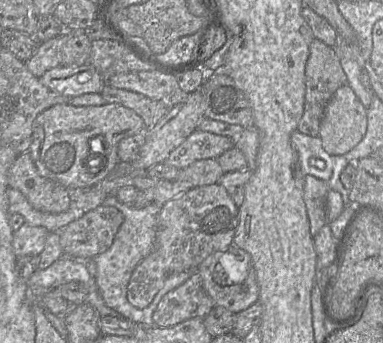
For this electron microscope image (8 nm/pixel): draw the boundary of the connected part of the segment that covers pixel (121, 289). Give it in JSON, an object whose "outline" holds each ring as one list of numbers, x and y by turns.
{"outline":[[114,195,107,196,100,205,116,207,124,215,124,221,116,233,112,245,105,252,92,258,92,261,95,263,95,280,98,292,104,303,120,314,121,317,137,324,155,326,153,313,163,296,183,284,190,277,192,271,183,271,168,276,163,287,158,291,147,307,138,309,131,305,127,299,130,277,135,267,150,254,155,247,157,218,162,205,149,204,137,209,132,205,119,202]]}

